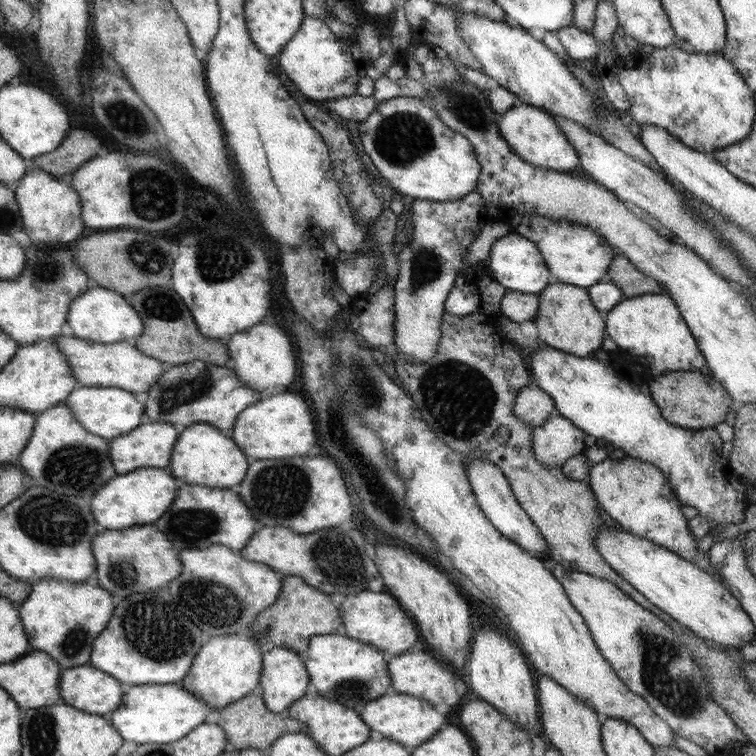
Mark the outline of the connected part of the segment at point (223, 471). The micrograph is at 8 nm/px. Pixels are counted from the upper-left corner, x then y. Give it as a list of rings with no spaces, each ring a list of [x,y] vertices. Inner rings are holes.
[[[198,423],[181,429],[179,440],[171,452],[169,471],[181,483],[207,486],[208,488],[230,488],[242,482],[246,476],[247,456],[238,444],[226,433],[210,424]]]

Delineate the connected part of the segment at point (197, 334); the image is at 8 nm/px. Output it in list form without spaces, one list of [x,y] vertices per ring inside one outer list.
[[[170,285],[166,287],[146,287],[130,296],[132,308],[143,317],[143,334],[136,339],[135,347],[146,356],[155,357],[167,366],[182,365],[202,361],[216,366],[233,365],[230,350],[225,339],[207,338],[199,331],[190,310]]]

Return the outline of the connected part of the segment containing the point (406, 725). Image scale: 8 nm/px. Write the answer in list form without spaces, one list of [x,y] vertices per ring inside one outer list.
[[[391,691],[379,699],[371,700],[359,711],[359,715],[375,736],[389,738],[402,744],[407,750],[414,750],[431,739],[437,733],[436,730],[443,728],[446,722],[446,714],[438,714],[438,710],[434,710],[434,707],[435,705],[426,700]]]

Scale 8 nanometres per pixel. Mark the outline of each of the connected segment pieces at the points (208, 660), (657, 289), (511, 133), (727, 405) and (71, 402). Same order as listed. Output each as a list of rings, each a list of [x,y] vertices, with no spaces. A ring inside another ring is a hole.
[[[244,632],[210,638],[208,644],[200,648],[200,656],[195,656],[191,671],[180,684],[208,706],[221,709],[258,691],[263,680],[264,653],[260,642],[254,641],[252,636],[246,636]]]
[[[616,255],[612,260],[611,267],[608,268],[608,279],[620,288],[625,298],[643,294],[666,294],[666,289],[659,281],[640,272],[624,255]]]
[[[523,102],[520,106],[507,110],[498,119],[502,138],[522,161],[534,167],[566,172],[580,165],[578,152],[568,143],[568,138],[552,115],[543,109]]]
[[[670,371],[657,377],[653,376],[648,382],[648,388],[655,404],[660,408],[660,413],[680,428],[713,428],[715,424],[724,422],[728,412],[734,410],[731,393],[720,384],[720,381],[705,371]]]
[[[75,388],[64,402],[68,405],[68,409],[72,409],[72,415],[88,432],[108,440],[134,431],[136,427],[140,426],[142,416],[147,414],[147,407],[143,403],[143,398],[121,388]]]

